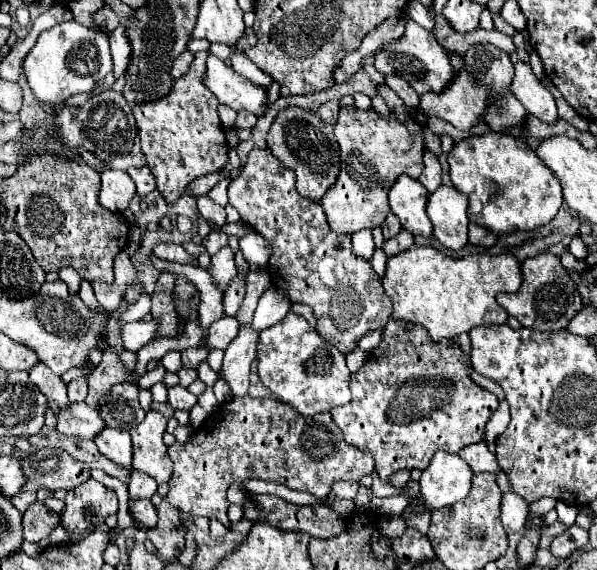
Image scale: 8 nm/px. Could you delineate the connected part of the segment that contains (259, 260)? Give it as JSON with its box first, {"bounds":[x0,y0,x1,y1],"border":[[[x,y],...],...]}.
{"bounds":[239,230,271,268],"border":[[[251,230],[249,234],[245,234],[239,240],[239,246],[241,246],[241,252],[251,268],[265,268],[267,266],[267,260],[271,256],[271,244],[259,232]]]}

